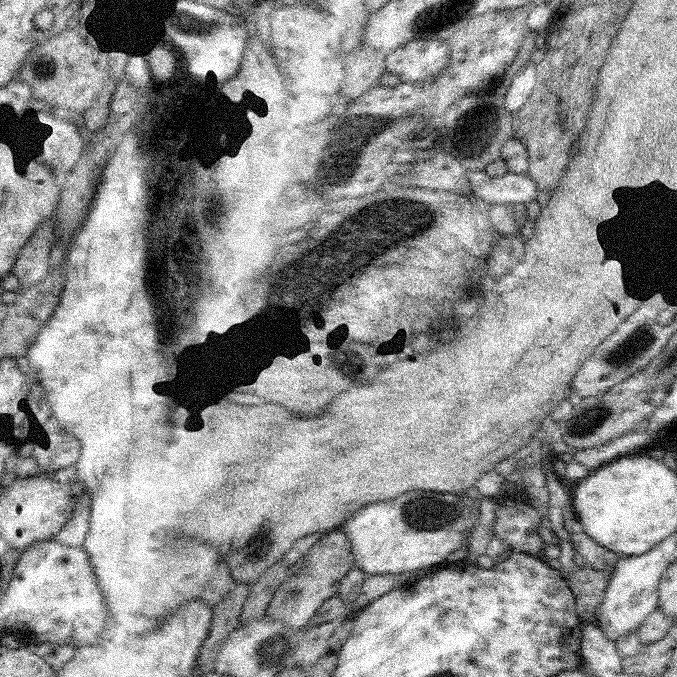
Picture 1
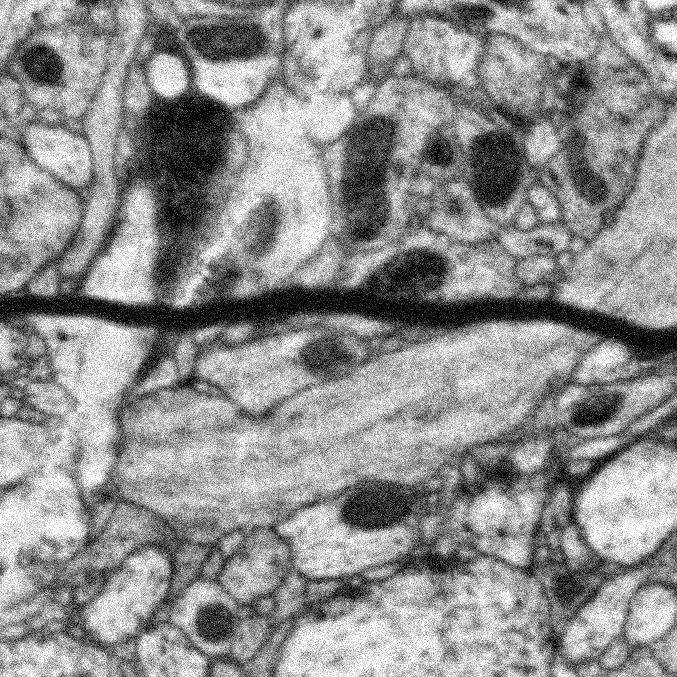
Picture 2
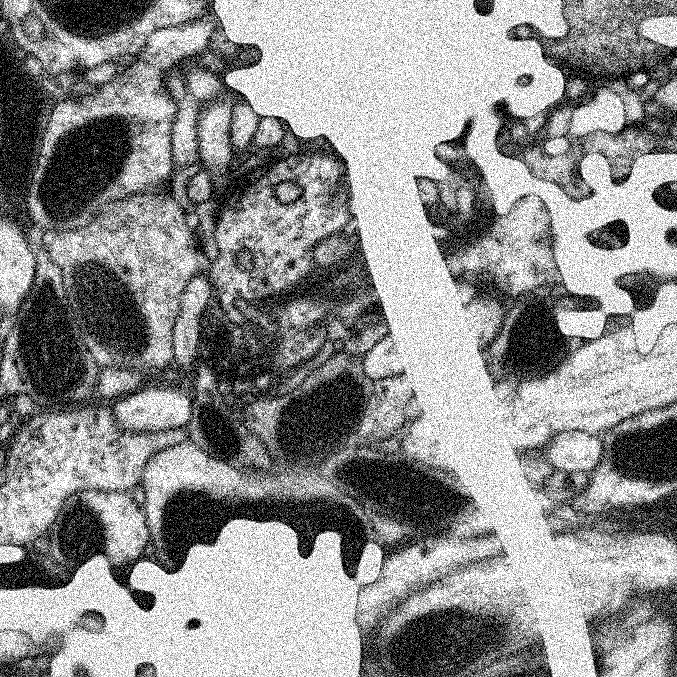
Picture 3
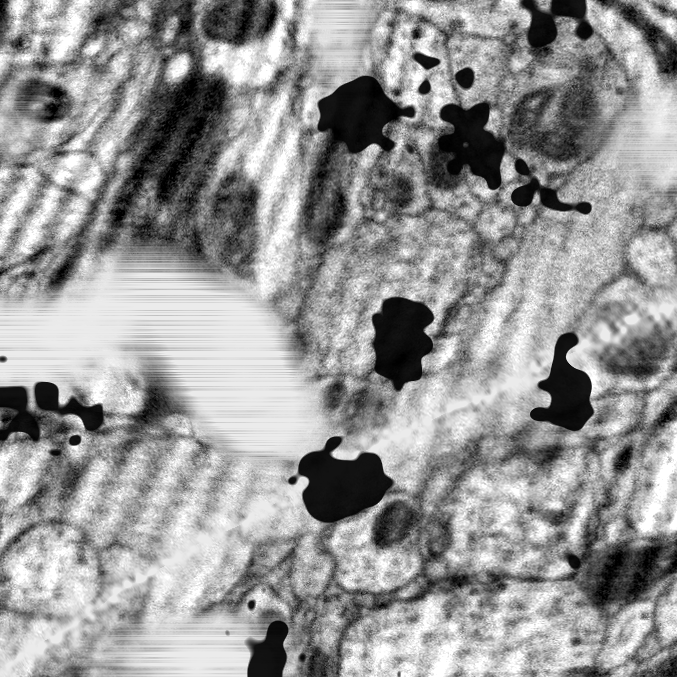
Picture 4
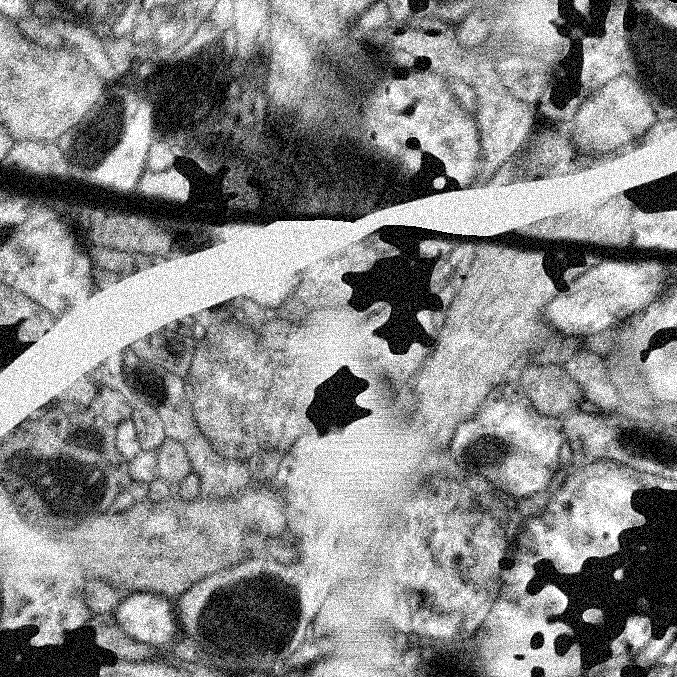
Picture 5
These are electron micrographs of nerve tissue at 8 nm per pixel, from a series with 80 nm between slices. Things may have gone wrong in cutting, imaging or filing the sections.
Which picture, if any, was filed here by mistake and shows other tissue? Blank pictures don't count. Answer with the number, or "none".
3

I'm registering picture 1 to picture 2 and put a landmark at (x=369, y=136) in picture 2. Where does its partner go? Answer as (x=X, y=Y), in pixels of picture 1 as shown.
(x=350, y=125)

